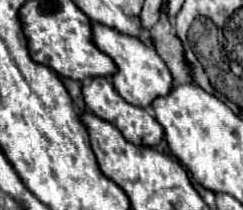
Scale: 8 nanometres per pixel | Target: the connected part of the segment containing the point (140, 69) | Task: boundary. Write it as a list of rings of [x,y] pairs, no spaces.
[[[92,22],[92,42],[98,50],[108,54],[116,64],[116,74],[110,78],[116,92],[130,104],[136,104],[140,108],[150,108],[152,100],[156,96],[164,96],[172,88],[172,76],[164,64],[164,60],[158,56],[158,52],[152,46],[146,46],[142,40],[130,34],[122,34],[110,26],[104,26],[100,22]]]

